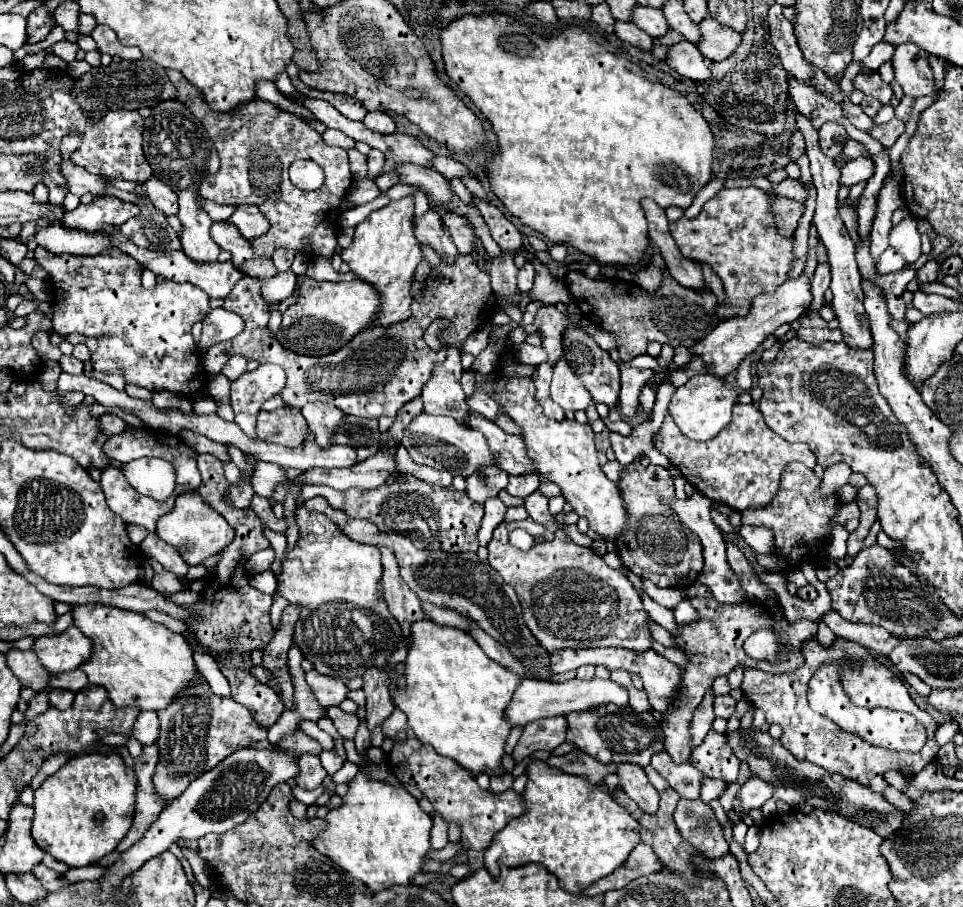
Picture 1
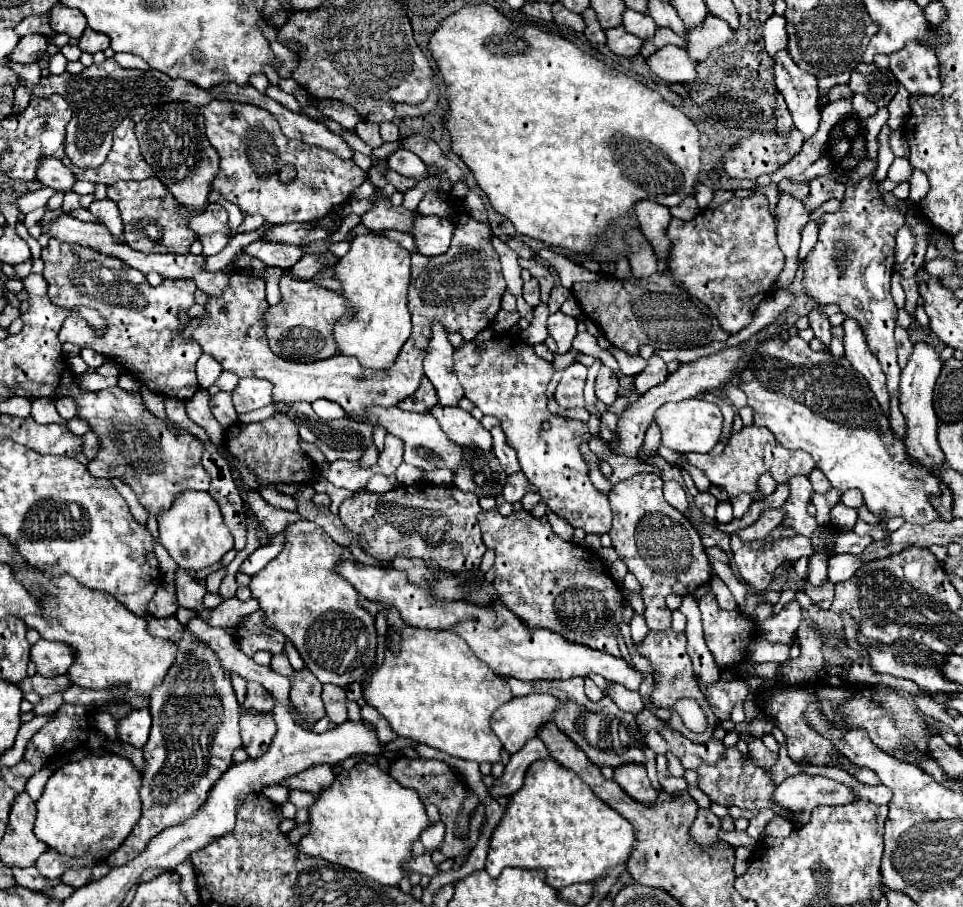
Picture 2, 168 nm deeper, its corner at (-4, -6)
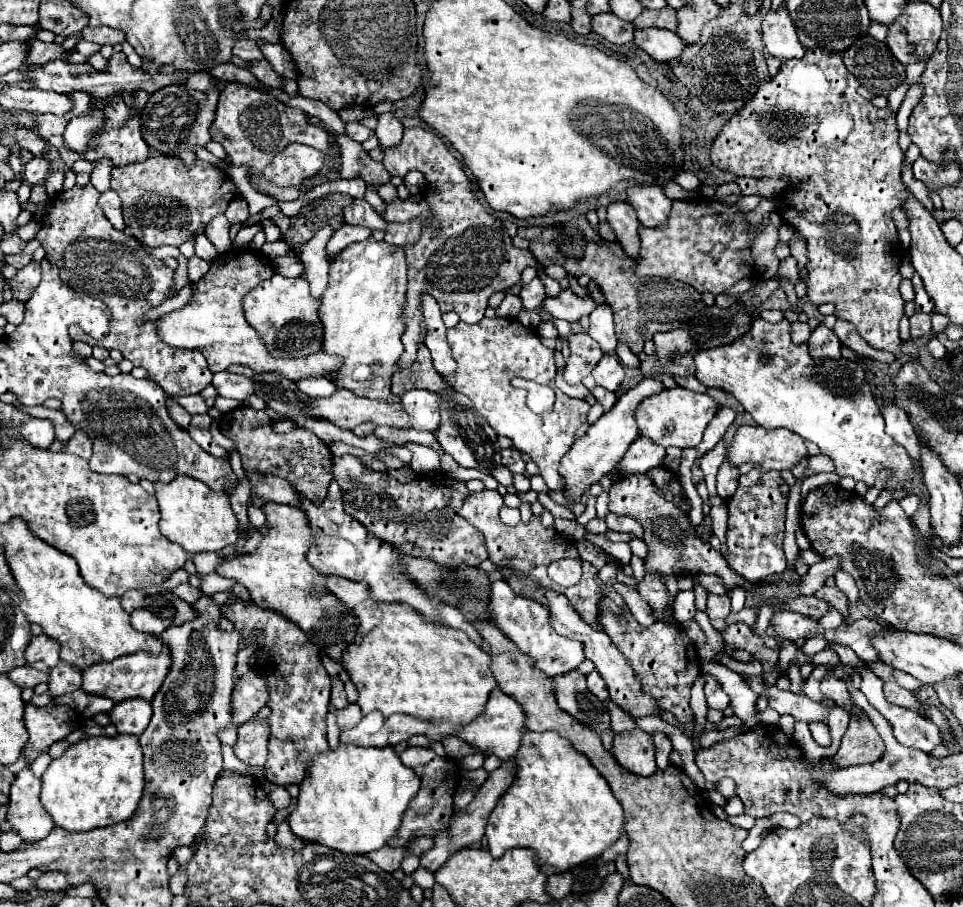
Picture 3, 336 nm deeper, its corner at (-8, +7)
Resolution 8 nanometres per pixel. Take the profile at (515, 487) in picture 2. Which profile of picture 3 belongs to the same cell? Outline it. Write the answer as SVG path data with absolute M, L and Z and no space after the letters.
M500 465L498 469L494 469L492 477L494 477L500 485L504 485L504 487L510 487L510 485L514 483L514 473L512 473L508 467L504 467L504 465Z

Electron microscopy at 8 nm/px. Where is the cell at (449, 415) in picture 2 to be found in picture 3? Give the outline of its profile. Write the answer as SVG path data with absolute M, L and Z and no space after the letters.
M410 391L402 395L402 403L410 417L414 417L414 429L436 431L440 425L440 397L430 391Z

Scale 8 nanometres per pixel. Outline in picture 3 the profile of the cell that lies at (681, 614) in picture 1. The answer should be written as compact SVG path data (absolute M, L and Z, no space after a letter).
M680 591L674 599L674 619L678 623L686 623L686 621L692 621L694 619L694 613L696 613L696 607L694 607L694 591Z

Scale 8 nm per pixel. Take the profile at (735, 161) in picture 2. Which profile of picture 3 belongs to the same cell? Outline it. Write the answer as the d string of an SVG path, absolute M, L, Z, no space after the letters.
M806 49L802 59L790 59L786 63L782 63L780 71L776 77L762 81L762 85L758 87L758 93L754 95L754 99L750 101L750 105L744 105L728 123L726 127L720 131L720 135L716 137L714 145L712 145L712 163L722 169L722 171L730 171L738 177L782 177L788 175L790 177L790 187L778 197L778 213L788 221L788 225L792 225L794 229L798 229L806 241L808 241L808 297L814 305L822 305L822 303L834 303L836 305L836 317L842 317L850 323L856 325L858 333L862 335L862 339L872 345L874 349L882 349L882 351L890 351L894 355L900 353L900 345L902 339L898 335L898 321L904 313L904 299L898 293L898 285L902 281L902 275L898 273L900 261L902 261L902 245L898 239L898 231L892 219L892 211L896 207L902 207L902 199L900 193L906 191L906 185L902 183L900 177L900 167L902 167L902 159L904 159L904 151L898 145L898 129L896 129L896 115L886 107L886 109L878 109L874 107L868 99L858 95L858 79L846 69L842 57L838 53L828 53L824 49Z

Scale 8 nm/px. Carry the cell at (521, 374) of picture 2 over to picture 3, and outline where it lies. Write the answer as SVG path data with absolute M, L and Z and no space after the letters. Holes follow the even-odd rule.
M484 317L480 323L468 325L458 323L448 329L448 343L452 349L452 357L458 363L454 377L446 381L462 395L470 397L474 409L492 425L498 435L504 435L514 441L514 447L526 453L540 469L550 491L564 491L566 479L558 473L558 465L566 449L574 443L576 429L586 421L590 405L582 399L572 399L564 395L554 385L556 365L554 351L544 347L534 329L524 327L518 319L510 317ZM514 377L532 379L540 385L550 385L556 393L554 411L536 415L526 405L526 389L512 387Z

